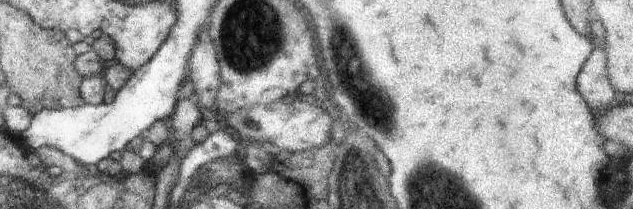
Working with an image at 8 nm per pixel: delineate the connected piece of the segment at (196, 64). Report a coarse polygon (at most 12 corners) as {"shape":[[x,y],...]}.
{"shape":[[208,28],[198,34],[188,74],[204,106],[216,100],[220,72]]}

